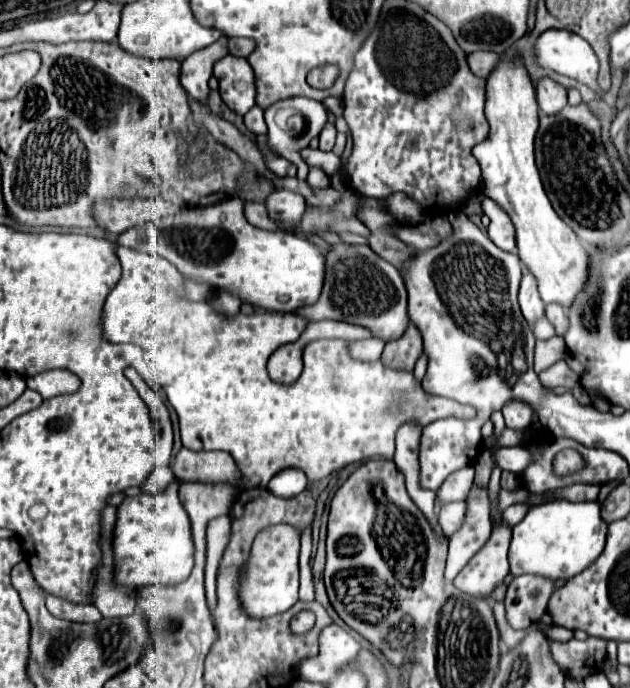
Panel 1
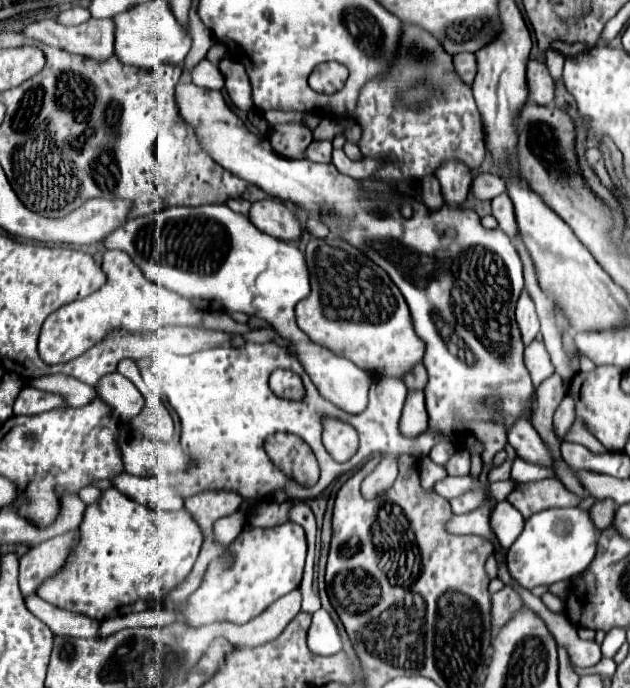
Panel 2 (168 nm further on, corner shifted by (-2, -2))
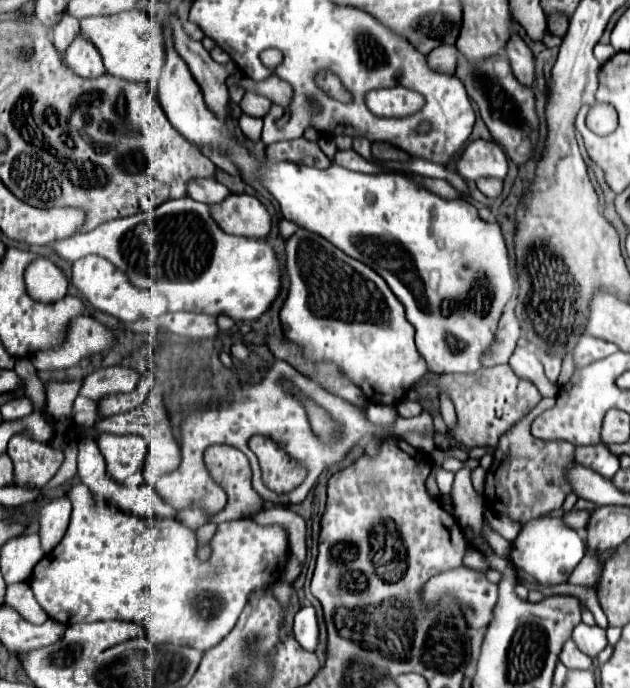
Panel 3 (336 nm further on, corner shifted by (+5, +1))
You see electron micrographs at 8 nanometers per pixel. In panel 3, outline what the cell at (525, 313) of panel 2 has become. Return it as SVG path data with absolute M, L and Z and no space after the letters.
M506 308L506 312L500 318L500 324L498 324L494 350L492 350L492 354L488 354L488 358L484 358L484 366L506 364L516 348L520 334L522 334L522 328L520 328L520 322L516 318L514 308Z

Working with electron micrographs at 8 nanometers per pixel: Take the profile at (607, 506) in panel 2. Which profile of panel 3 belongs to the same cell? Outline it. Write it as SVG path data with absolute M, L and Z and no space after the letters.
M574 510L574 512L564 514L564 522L568 522L568 526L572 526L574 530L586 528L588 520L590 520L590 514L592 514L592 510Z

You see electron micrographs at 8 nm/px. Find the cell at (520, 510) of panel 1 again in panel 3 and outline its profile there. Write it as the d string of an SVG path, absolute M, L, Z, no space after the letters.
M542 398L540 404L520 420L520 424L516 424L508 434L504 434L504 438L500 438L494 452L494 462L486 474L486 508L508 514L520 524L562 508L564 498L570 492L568 482L564 482L564 466L568 466L568 462L574 462L574 444L564 440L540 440L530 432L530 424L534 422L534 418L552 406L554 398Z

